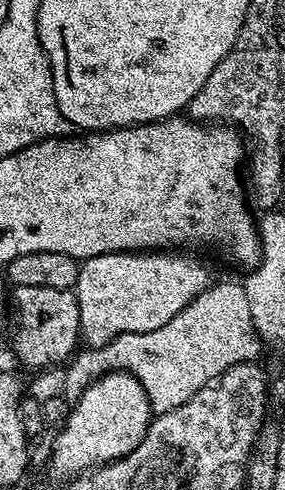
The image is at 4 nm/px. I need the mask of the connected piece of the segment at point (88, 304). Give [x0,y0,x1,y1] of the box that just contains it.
[74,252,213,348]

